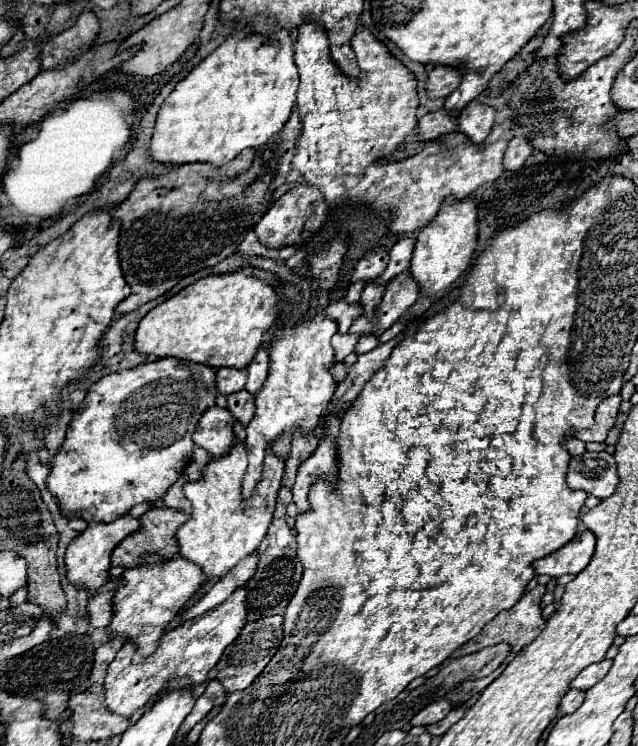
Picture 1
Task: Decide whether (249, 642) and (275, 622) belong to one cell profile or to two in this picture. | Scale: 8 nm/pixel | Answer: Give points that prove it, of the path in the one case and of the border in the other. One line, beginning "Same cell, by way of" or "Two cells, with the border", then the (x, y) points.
Same cell, by way of (253, 643), (267, 622)

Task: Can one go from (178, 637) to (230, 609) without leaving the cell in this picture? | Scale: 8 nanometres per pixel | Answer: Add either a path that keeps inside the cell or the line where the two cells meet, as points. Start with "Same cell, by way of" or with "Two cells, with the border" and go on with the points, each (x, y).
Same cell, by way of (177, 634), (185, 634)

